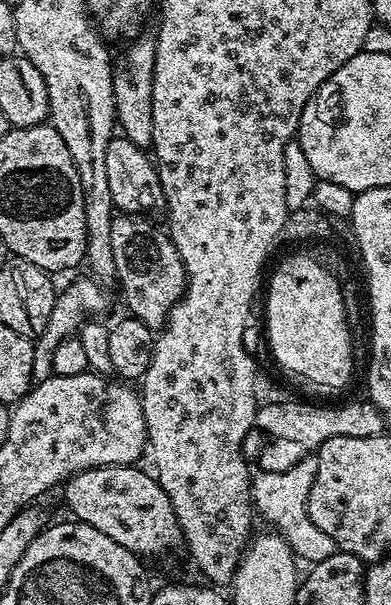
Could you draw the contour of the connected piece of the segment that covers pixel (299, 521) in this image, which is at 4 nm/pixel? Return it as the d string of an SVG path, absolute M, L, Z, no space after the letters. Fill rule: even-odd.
M305 456L290 468L286 468L286 472L268 468L265 474L257 473L252 479L252 505L255 513L259 517L261 514L272 525L269 527L286 540L293 555L301 563L308 562L307 564L324 561L338 550L334 540L330 540L330 536L326 536L326 532L322 532L322 528L318 528L318 524L310 520L308 497L310 488L314 488L315 475L315 457Z

